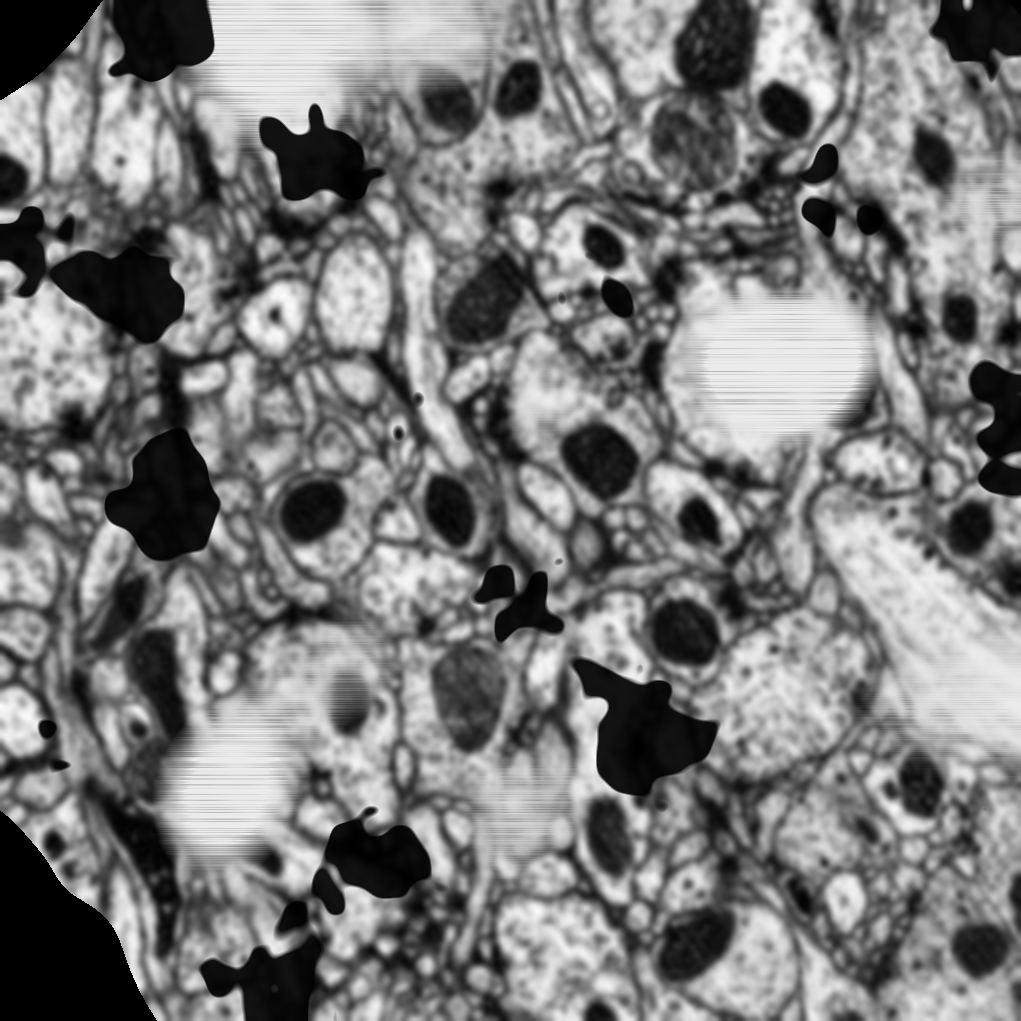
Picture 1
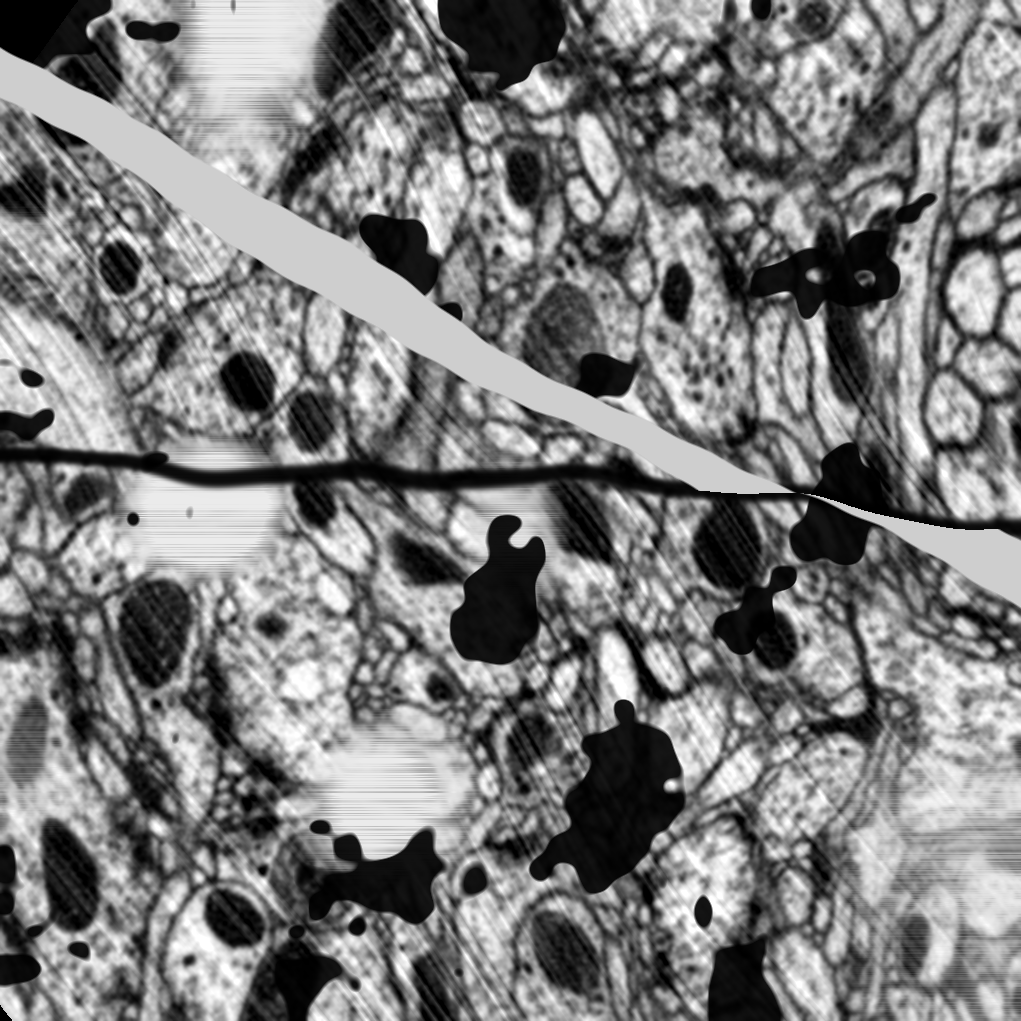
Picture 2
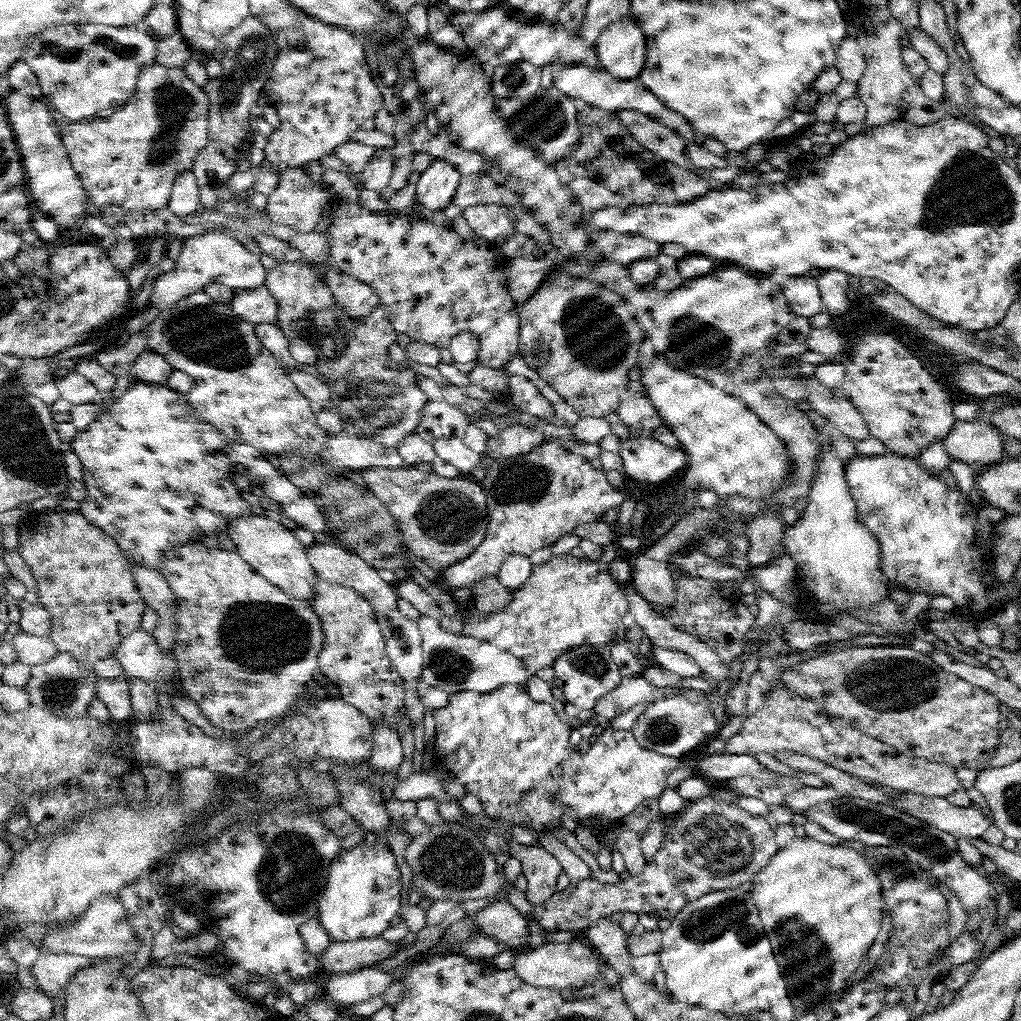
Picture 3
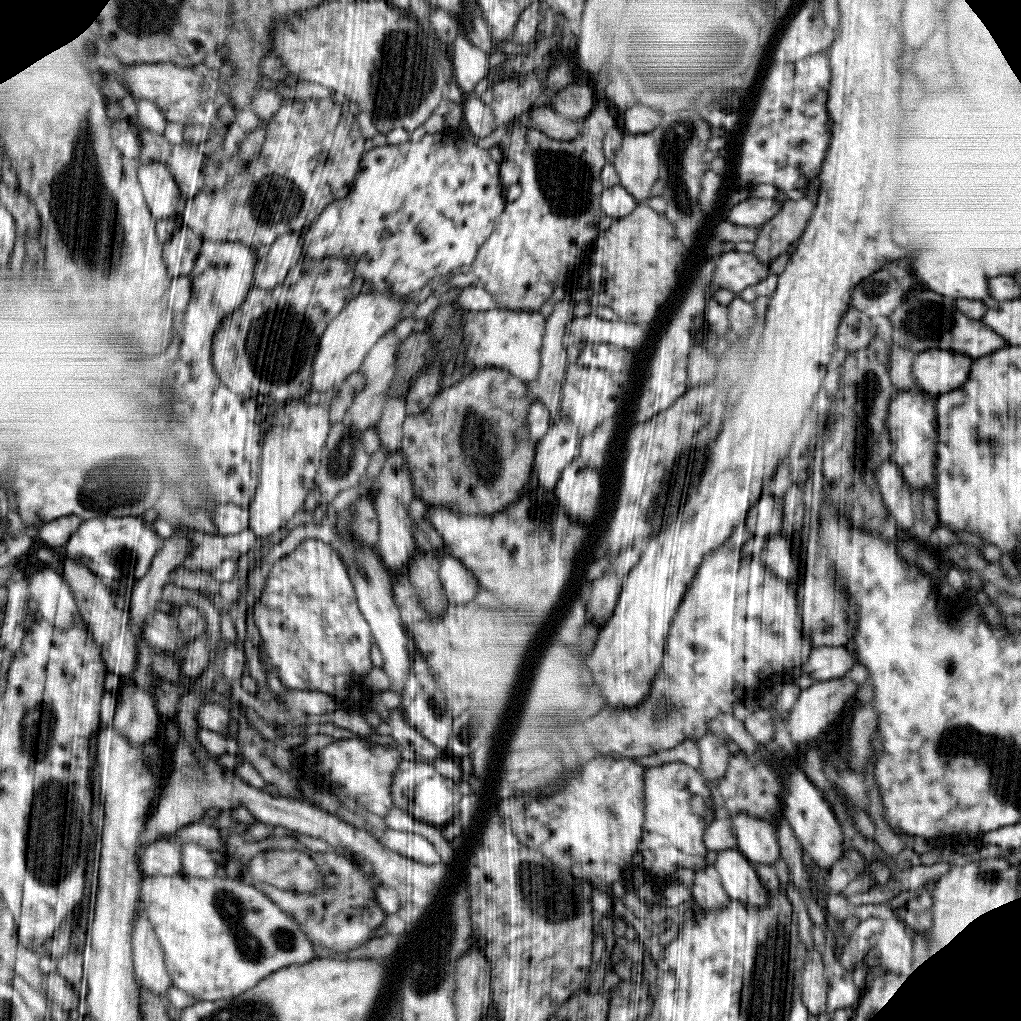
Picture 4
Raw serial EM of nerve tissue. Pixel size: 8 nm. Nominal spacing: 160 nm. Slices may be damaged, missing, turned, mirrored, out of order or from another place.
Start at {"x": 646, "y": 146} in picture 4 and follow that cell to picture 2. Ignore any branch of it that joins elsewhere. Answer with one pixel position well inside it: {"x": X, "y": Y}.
{"x": 600, "y": 156}

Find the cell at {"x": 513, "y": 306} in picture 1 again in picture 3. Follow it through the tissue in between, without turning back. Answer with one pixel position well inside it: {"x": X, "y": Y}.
{"x": 711, "y": 612}

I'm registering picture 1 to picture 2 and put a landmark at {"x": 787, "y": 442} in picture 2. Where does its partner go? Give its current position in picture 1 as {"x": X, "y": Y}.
{"x": 237, "y": 616}

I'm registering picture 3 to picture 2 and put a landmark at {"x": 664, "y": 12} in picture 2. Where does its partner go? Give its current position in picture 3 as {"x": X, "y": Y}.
{"x": 156, "y": 129}

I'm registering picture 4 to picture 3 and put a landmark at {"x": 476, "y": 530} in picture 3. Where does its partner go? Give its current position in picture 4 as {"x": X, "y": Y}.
{"x": 486, "y": 497}

